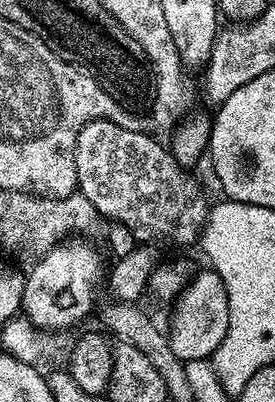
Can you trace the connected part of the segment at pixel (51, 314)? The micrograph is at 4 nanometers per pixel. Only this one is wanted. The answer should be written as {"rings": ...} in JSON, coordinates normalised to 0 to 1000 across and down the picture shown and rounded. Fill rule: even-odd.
{"rings":[[[247,592],[218,607],[196,607],[175,627],[153,629],[142,647],[95,679],[84,699],[84,754],[76,776],[95,794],[113,796],[138,816],[167,826],[222,826],[258,821],[269,806],[287,806],[331,776],[331,734],[360,684],[378,684],[375,647],[360,627],[327,607],[316,592]]]}

